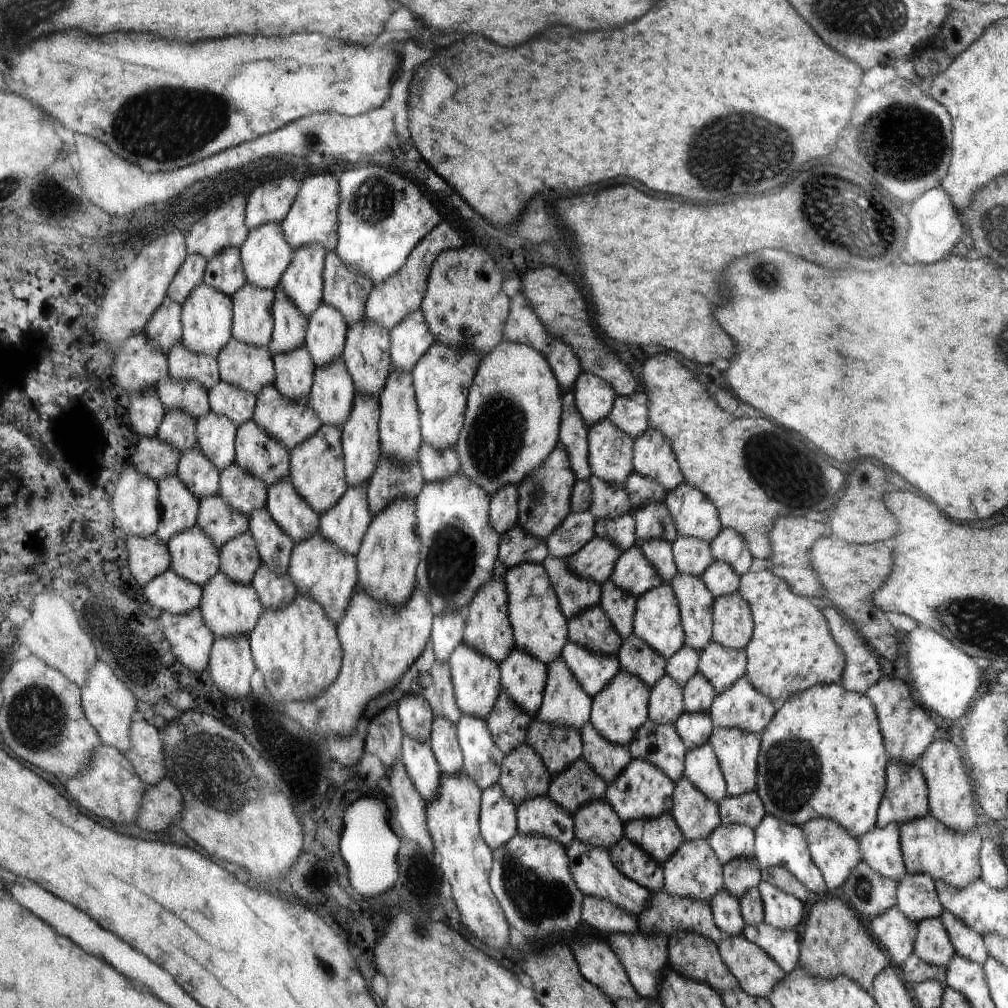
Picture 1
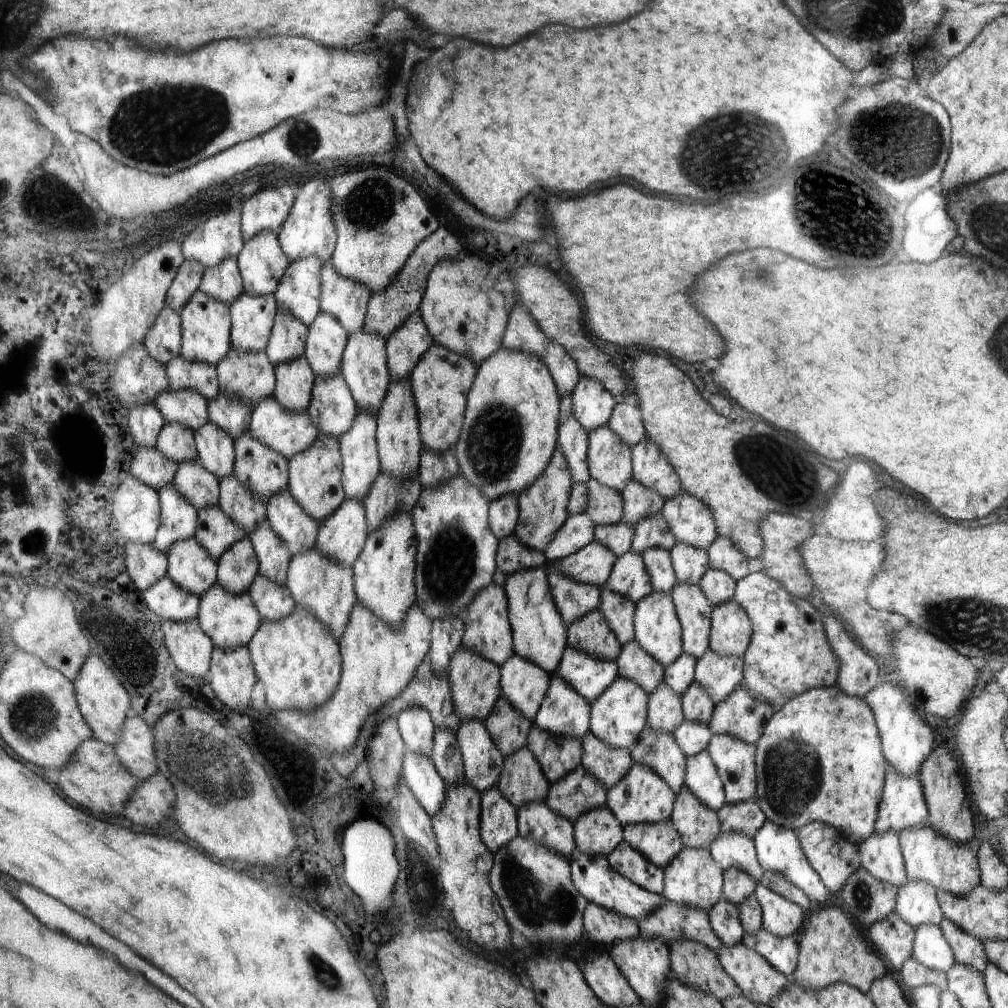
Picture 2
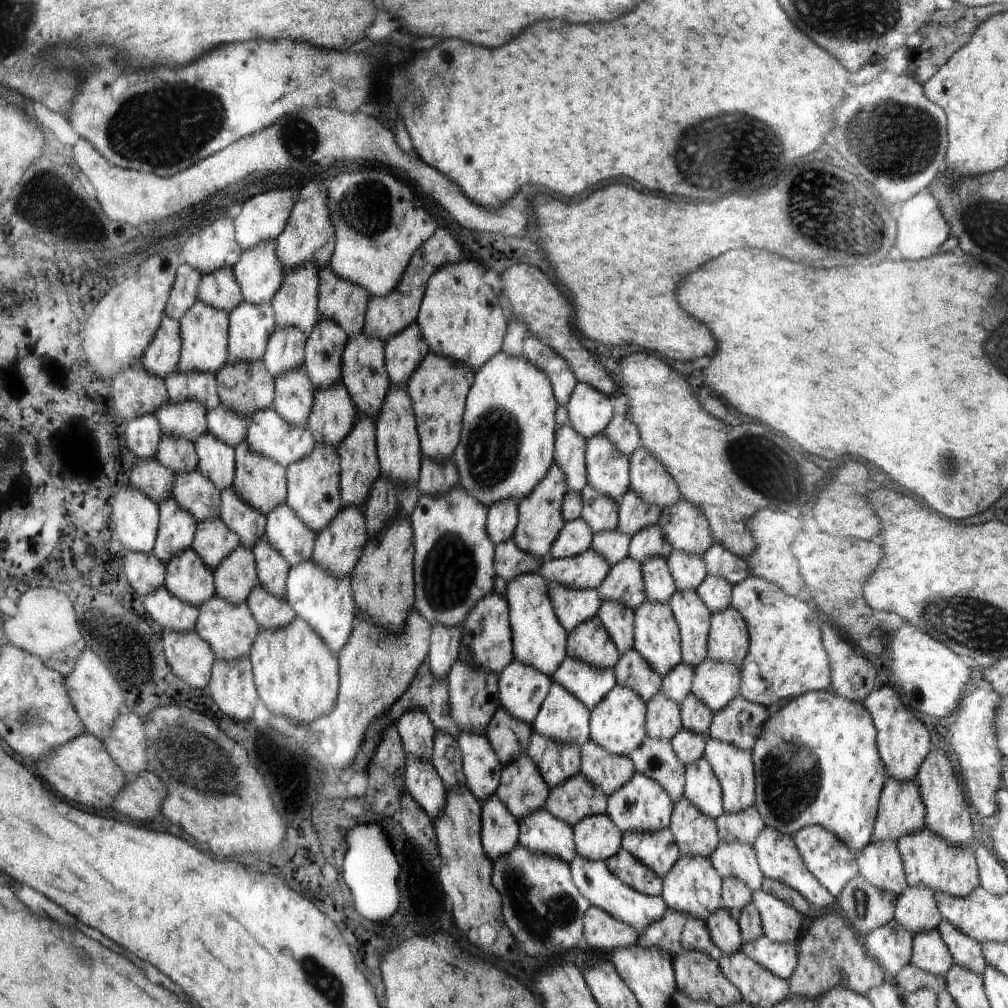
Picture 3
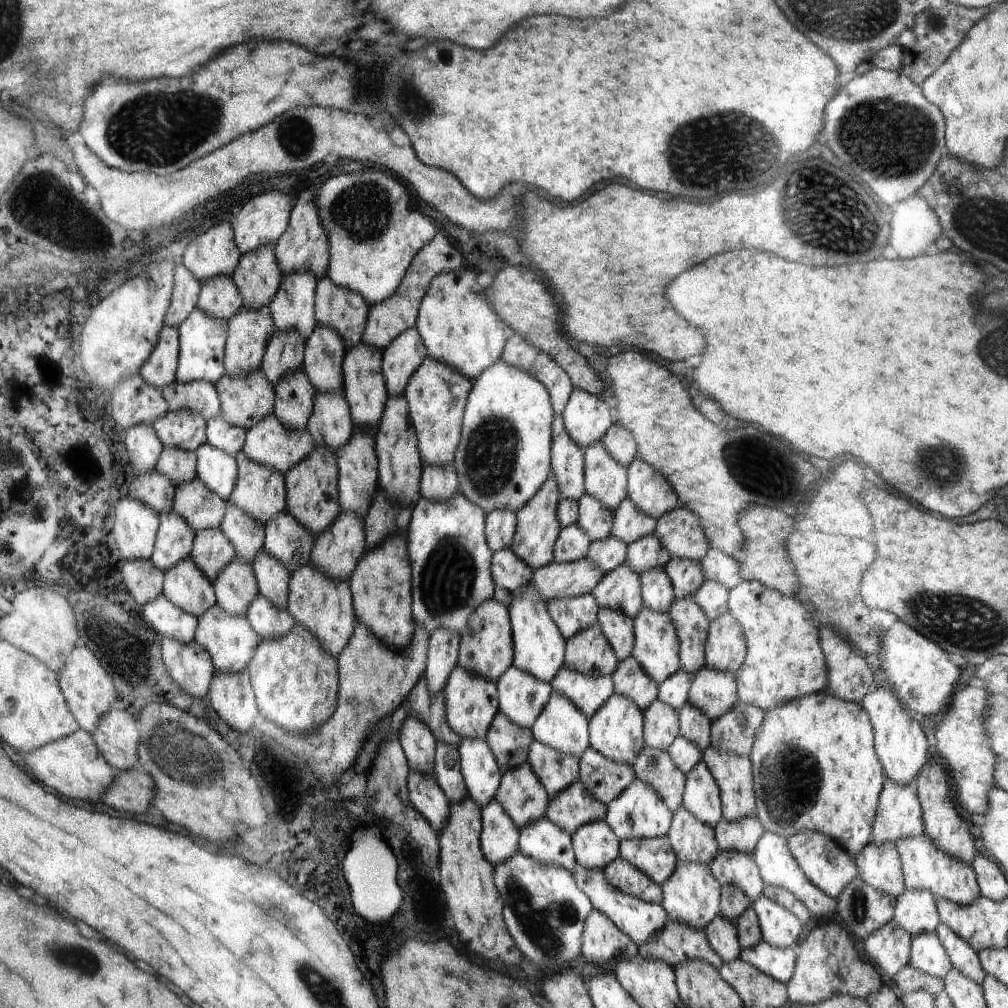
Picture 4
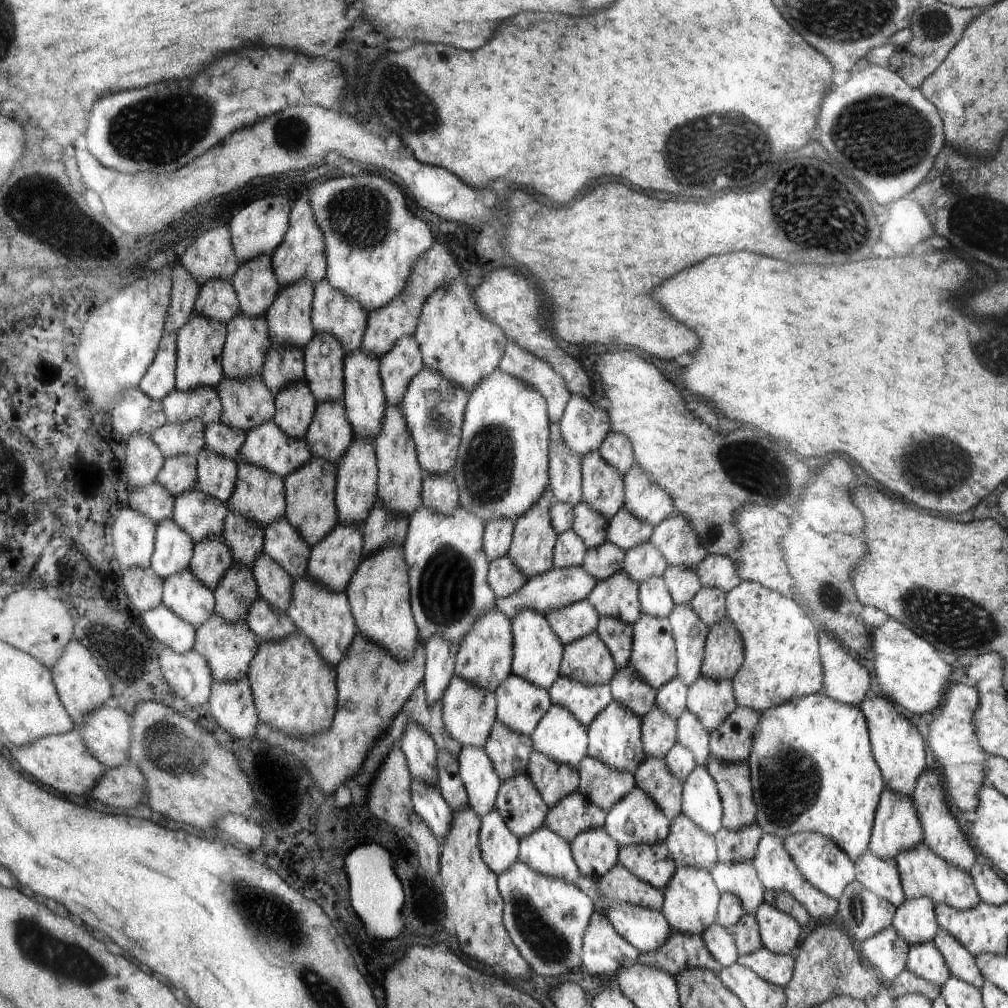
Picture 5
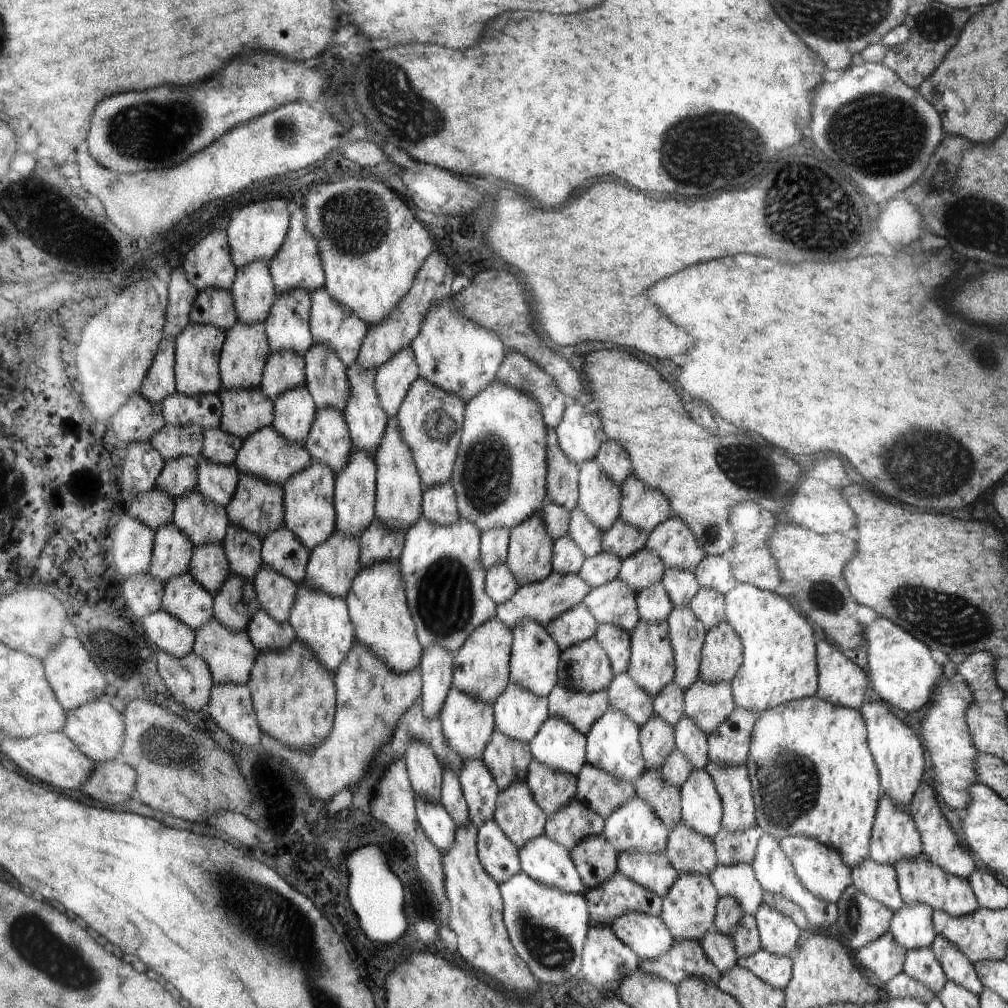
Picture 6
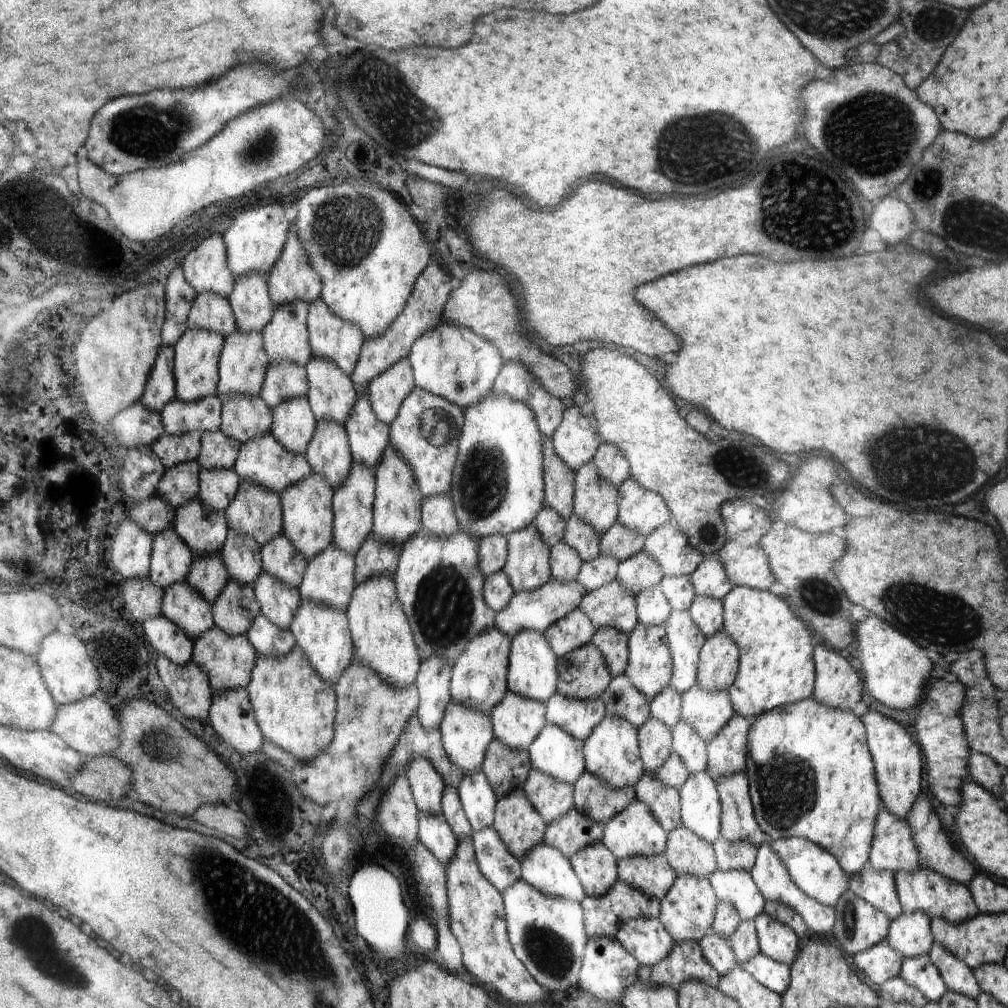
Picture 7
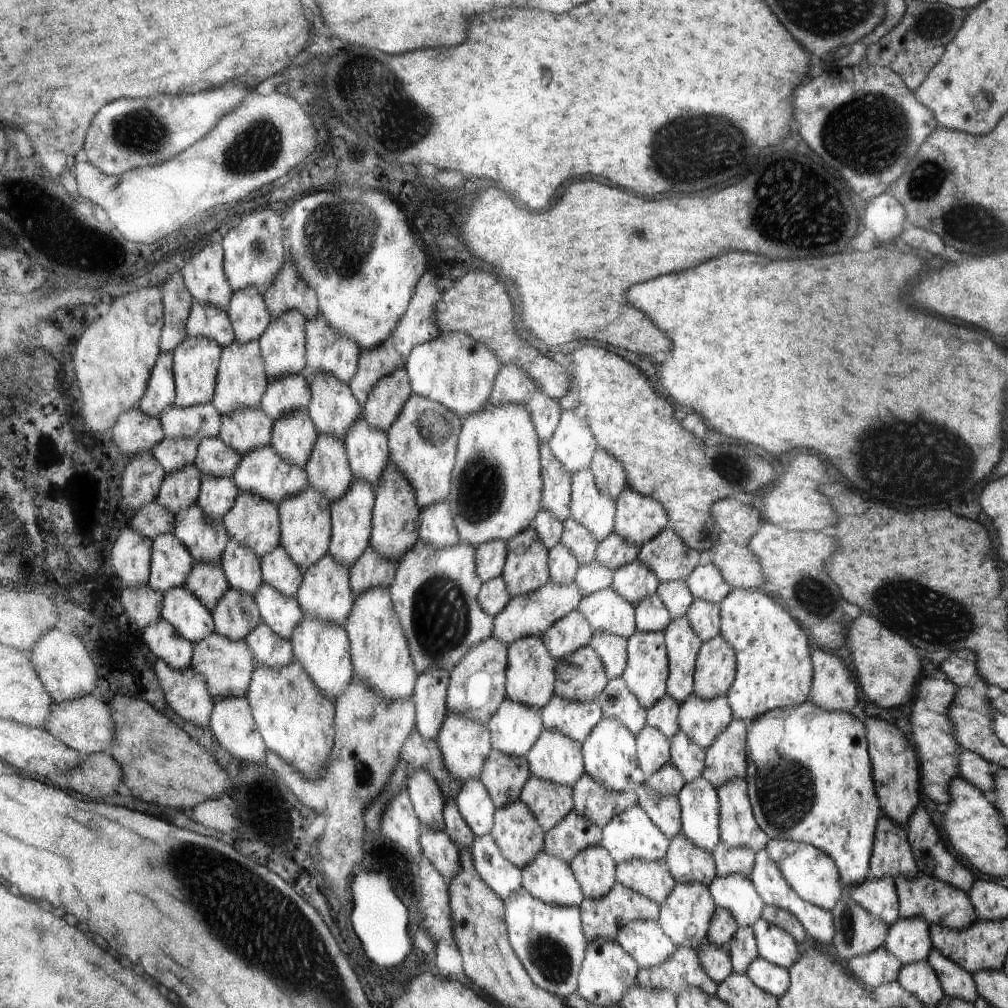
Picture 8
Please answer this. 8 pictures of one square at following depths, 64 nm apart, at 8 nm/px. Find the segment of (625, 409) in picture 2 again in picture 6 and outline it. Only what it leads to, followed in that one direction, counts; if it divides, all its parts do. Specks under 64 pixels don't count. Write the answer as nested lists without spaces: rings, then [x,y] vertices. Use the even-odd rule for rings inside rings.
[[[609,438],[598,449],[595,457],[612,477],[612,480],[618,484],[622,484],[626,478],[633,474],[631,458],[619,440]]]

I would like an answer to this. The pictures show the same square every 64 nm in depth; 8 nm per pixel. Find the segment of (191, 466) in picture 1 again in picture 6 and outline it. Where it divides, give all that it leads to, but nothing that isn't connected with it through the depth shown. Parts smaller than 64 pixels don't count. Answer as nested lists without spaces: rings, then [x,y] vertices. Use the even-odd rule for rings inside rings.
[[[198,490],[177,500],[175,523],[193,540],[196,547],[205,547],[212,543],[224,543],[231,520],[227,506],[208,500]]]

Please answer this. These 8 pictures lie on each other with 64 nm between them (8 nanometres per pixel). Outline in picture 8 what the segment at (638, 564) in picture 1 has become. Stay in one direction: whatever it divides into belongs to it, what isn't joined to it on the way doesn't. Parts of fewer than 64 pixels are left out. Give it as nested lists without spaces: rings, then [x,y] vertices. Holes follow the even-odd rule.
[[[612,584],[585,596],[577,611],[587,618],[594,635],[614,633],[628,639],[637,631],[636,605],[627,601]]]

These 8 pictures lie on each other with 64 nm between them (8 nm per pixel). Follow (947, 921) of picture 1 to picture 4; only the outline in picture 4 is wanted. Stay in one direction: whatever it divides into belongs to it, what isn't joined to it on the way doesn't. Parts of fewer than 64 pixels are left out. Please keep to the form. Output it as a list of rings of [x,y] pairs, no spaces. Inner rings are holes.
[[[947,924],[938,925],[937,935],[948,953],[951,965],[982,984],[987,973],[982,966],[980,952]]]

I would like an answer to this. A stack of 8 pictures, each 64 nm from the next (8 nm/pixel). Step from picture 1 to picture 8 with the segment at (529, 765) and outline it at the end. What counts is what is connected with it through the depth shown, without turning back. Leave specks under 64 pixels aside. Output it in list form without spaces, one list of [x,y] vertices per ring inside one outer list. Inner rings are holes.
[[[522,798],[496,808],[491,833],[503,855],[520,868],[545,846],[544,829]]]

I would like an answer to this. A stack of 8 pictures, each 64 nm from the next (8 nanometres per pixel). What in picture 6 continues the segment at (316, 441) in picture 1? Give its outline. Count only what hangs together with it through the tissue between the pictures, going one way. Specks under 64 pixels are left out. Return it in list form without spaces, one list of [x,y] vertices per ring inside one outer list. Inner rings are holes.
[[[312,461],[308,469],[293,474],[282,487],[285,508],[283,525],[287,526],[310,551],[324,544],[336,532],[335,472],[326,463]]]

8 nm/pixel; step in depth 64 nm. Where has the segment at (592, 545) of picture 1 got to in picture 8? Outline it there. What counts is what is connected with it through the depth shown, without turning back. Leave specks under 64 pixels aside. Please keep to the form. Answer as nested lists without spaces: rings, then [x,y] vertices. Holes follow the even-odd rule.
[[[550,581],[548,585],[541,586],[533,593],[511,597],[506,608],[494,617],[493,636],[508,645],[528,636],[541,637],[557,621],[577,610],[582,600],[584,598],[574,582],[569,585],[557,585]]]

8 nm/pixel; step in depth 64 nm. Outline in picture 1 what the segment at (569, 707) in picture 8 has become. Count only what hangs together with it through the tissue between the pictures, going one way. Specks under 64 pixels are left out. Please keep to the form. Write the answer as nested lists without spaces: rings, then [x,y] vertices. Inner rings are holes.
[[[572,642],[565,647],[561,659],[578,682],[578,686],[590,696],[598,695],[598,692],[621,672],[620,660],[616,655],[606,656]]]

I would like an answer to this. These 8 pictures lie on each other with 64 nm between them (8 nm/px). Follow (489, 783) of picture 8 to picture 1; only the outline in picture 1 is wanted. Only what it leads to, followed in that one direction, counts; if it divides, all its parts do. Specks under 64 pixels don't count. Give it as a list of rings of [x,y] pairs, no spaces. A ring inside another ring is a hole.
[[[504,690],[486,718],[492,740],[505,756],[525,744],[524,740],[528,740],[530,722],[532,718]]]

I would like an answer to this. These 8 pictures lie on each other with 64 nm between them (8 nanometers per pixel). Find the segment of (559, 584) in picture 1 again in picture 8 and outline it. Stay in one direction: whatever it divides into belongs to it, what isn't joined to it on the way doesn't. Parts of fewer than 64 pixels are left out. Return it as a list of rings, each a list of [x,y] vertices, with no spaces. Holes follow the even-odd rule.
[[[573,610],[544,633],[541,638],[554,660],[570,657],[578,649],[584,649],[593,638],[593,631],[587,618]]]

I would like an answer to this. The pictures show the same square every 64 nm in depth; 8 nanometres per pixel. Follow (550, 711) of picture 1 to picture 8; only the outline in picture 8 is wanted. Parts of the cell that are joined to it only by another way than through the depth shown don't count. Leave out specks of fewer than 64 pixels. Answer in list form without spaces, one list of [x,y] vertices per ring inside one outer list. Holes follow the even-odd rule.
[[[544,728],[529,751],[530,754],[526,753],[525,757],[529,759],[529,770],[532,772],[532,776],[569,787],[573,787],[584,776],[585,764],[582,764],[583,754],[580,754],[580,743],[568,735],[562,734],[559,730]]]

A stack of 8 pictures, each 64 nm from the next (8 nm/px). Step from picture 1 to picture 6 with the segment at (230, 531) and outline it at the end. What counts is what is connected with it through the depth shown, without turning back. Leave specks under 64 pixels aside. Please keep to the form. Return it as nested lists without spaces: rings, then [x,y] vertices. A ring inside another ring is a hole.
[[[212,543],[205,547],[195,547],[195,549],[190,573],[216,596],[232,574],[233,564],[225,543]]]

